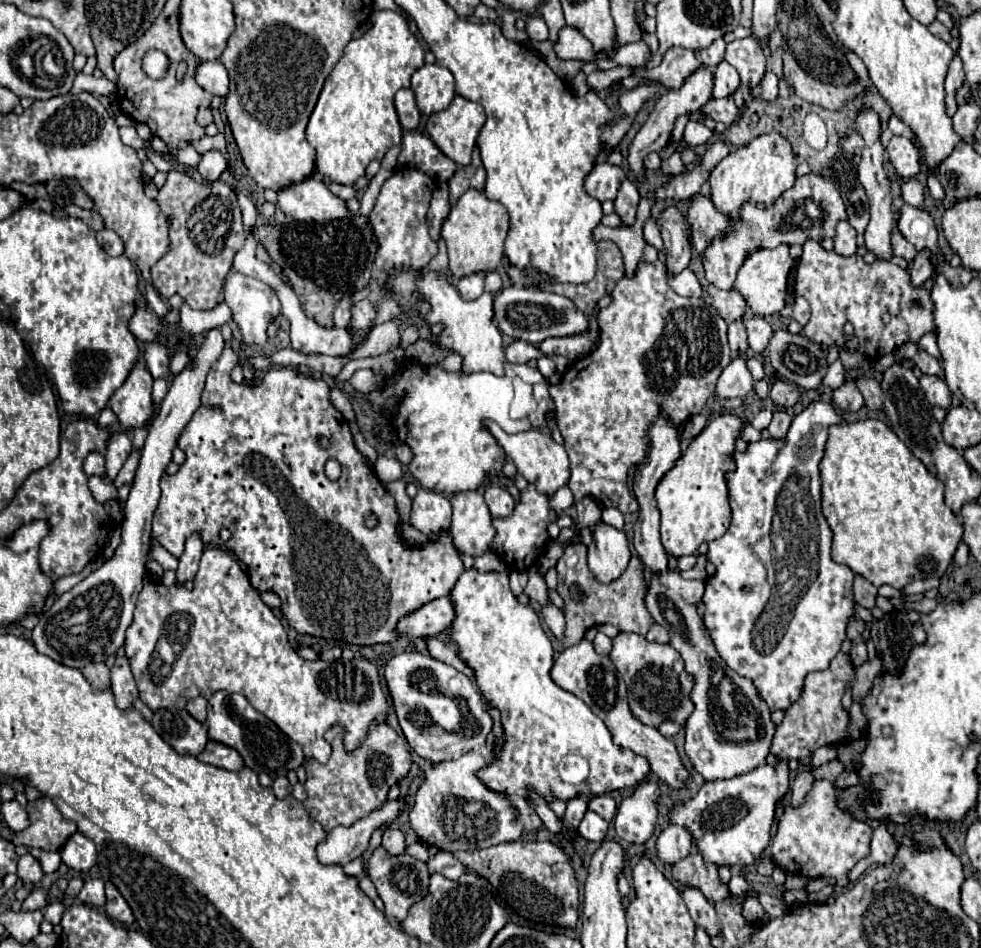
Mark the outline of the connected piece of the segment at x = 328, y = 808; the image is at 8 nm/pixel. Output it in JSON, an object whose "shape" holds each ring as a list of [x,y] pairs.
{"shape":[[[380,721],[370,723],[364,741],[354,751],[344,749],[344,729],[340,725],[326,731],[326,741],[332,745],[332,755],[326,765],[320,765],[316,759],[308,759],[308,779],[304,785],[308,799],[304,801],[304,807],[308,807],[308,813],[324,827],[324,831],[330,831],[338,825],[350,827],[358,819],[378,811],[386,803],[388,791],[410,773],[412,757],[404,737],[388,723]]]}

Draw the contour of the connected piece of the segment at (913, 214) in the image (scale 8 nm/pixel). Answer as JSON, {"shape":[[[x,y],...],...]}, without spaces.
{"shape":[[[902,203],[898,209],[898,231],[904,235],[906,241],[910,241],[916,251],[930,251],[930,259],[934,265],[940,265],[944,261],[940,245],[938,245],[938,231],[934,225],[932,215],[926,209],[910,207],[908,203]]]}

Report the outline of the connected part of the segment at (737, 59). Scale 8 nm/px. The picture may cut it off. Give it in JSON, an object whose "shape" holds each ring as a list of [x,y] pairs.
{"shape":[[[754,37],[746,39],[734,39],[726,45],[726,61],[738,69],[742,85],[758,87],[764,69],[766,69],[766,57],[762,53],[760,43]]]}

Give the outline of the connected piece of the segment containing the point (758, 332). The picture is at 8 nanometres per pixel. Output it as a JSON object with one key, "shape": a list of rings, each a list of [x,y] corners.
{"shape":[[[748,317],[744,321],[746,331],[748,331],[748,345],[752,351],[762,353],[768,347],[768,341],[772,337],[772,327],[764,317]]]}

